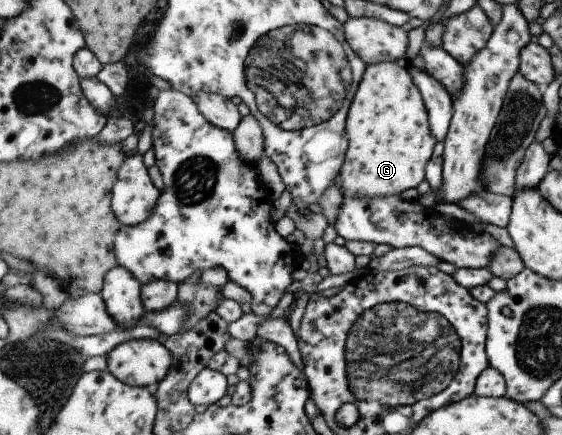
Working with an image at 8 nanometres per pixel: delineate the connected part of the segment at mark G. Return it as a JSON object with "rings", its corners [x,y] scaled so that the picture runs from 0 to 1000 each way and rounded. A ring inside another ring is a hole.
{"rings":[[[692,138],[678,147],[655,149],[623,253],[617,299],[623,343],[617,372],[598,414],[614,451],[667,455],[712,448],[728,432],[742,432],[753,414],[760,414],[760,389],[772,363],[781,322],[765,283],[765,251],[758,225],[744,191],[737,186],[726,145]]]}

